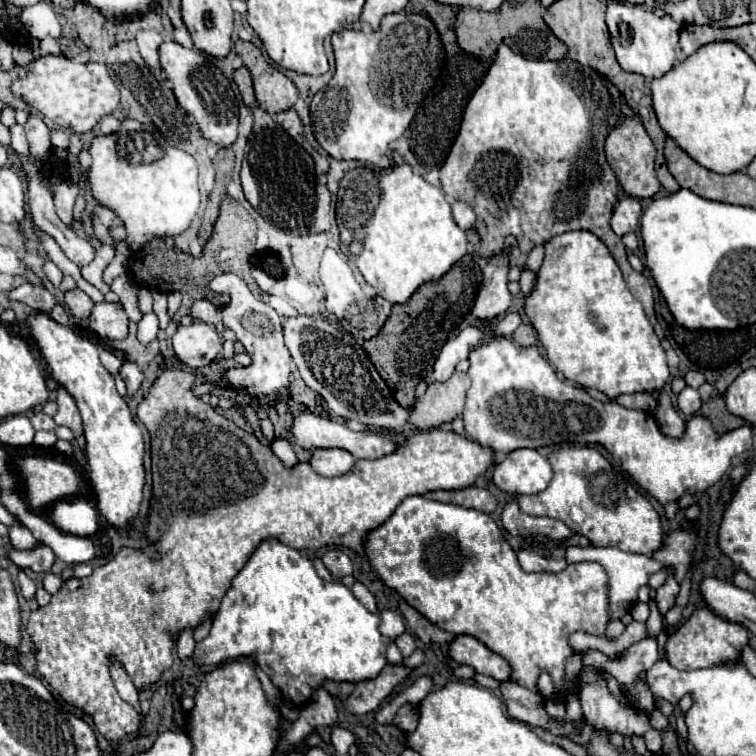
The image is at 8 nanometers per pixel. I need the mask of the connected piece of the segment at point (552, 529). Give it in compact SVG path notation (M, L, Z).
M512 500L506 504L502 512L502 526L512 534L512 536L546 536L552 540L564 540L572 536L574 532L560 520L552 518L534 518L524 512L520 512L518 502Z

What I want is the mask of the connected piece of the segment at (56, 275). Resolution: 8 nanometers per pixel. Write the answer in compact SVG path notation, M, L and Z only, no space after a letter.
M46 260L42 270L44 270L44 276L54 284L54 288L58 288L58 286L60 286L60 282L62 282L62 272L60 272L60 268L58 268L54 262Z

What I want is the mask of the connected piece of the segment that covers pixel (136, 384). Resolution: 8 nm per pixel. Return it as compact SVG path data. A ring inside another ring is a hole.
M124 362L124 366L120 368L120 376L122 376L122 380L126 382L128 396L134 396L134 394L138 392L138 388L140 388L142 380L144 380L144 374L138 370L136 364L132 364L132 362Z

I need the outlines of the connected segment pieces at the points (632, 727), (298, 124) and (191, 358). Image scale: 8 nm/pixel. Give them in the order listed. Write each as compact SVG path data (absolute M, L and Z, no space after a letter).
M584 666L582 672L578 674L578 680L580 680L580 704L582 704L582 712L586 716L586 720L594 726L594 728L600 728L600 730L608 730L608 732L620 732L622 736L644 736L646 730L650 730L650 720L648 716L642 712L638 714L636 708L632 708L630 704L624 704L620 702L610 690L608 690L608 684L606 684L606 678L602 674L602 670L594 668L594 666Z
M296 110L280 112L280 114L276 116L276 120L278 120L278 124L280 124L292 138L296 138L296 136L300 136L300 134L304 132L304 128L302 128L302 120L300 120L300 116L296 114Z
M192 322L190 326L178 326L176 334L172 336L172 346L184 366L204 368L220 354L222 338L216 332L216 326Z

